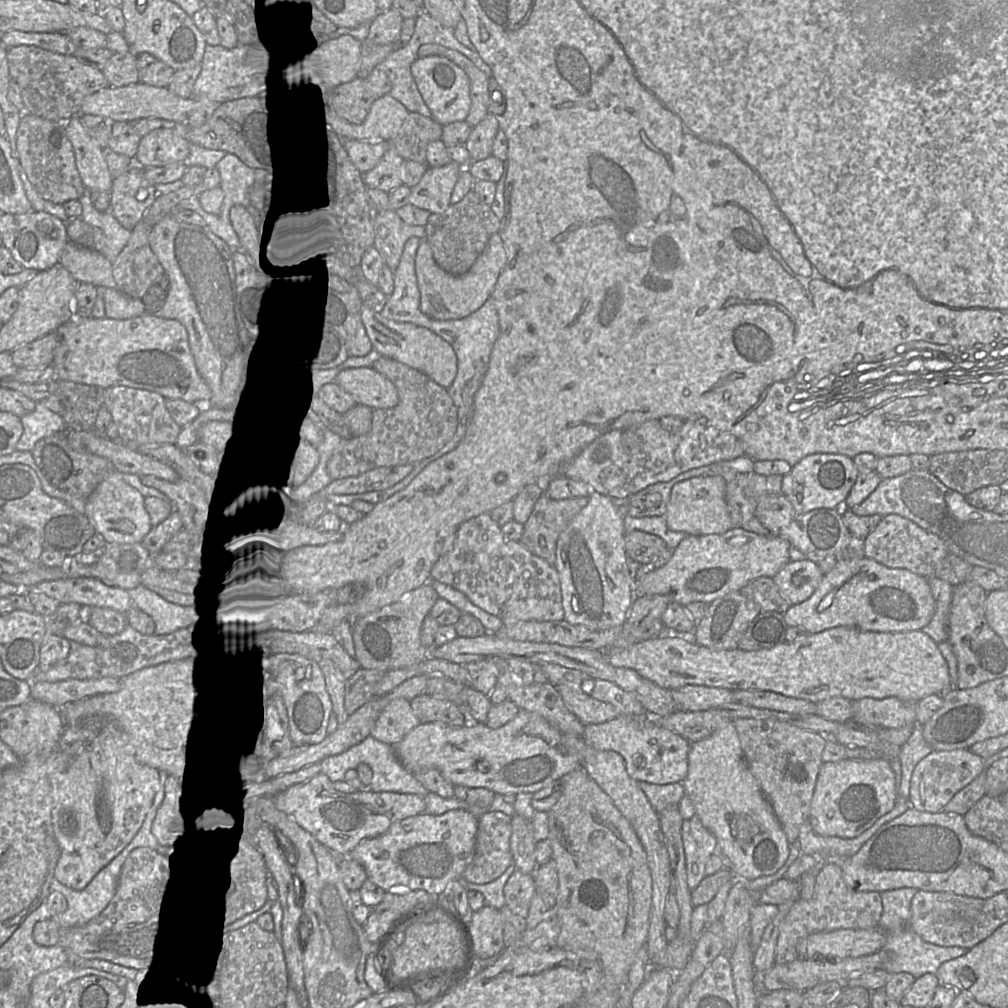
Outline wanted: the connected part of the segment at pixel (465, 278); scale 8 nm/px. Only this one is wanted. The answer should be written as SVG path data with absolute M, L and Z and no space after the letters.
M493 234L470 269L460 276L443 271L435 262L429 243L420 239L415 256L415 274L419 291L419 312L433 321L462 319L478 310L488 299L506 264L506 251L500 234Z

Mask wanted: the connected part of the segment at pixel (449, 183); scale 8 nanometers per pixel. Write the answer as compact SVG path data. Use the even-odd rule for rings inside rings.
M454 161L442 167L428 168L419 183L410 189L408 204L431 214L443 213L450 205L452 191L463 168L465 167Z

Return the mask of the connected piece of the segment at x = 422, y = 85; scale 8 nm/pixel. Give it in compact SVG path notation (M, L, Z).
M427 56L413 62L411 73L434 121L441 126L465 121L471 107L471 98L469 78L463 69L445 57Z

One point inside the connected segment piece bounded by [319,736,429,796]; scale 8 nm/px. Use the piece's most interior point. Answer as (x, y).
(388, 775)

